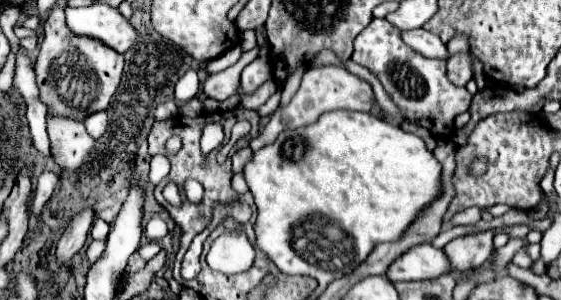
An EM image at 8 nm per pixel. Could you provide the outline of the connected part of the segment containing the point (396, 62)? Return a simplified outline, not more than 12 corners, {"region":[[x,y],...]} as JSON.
{"region":[[385,19],[357,37],[367,67],[403,121],[455,131],[471,93],[445,59],[413,51]]}

